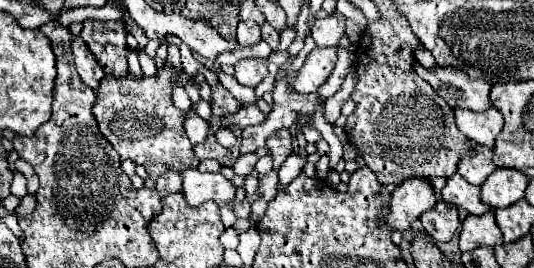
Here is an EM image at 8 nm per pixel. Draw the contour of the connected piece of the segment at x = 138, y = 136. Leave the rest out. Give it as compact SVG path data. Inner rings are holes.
M166 65L158 71L156 79L126 75L120 79L106 77L100 83L98 101L92 109L100 133L112 143L122 159L132 159L136 165L144 165L150 179L158 179L166 171L196 169L198 159L192 151L192 143L184 131L184 111L172 105L172 67Z

